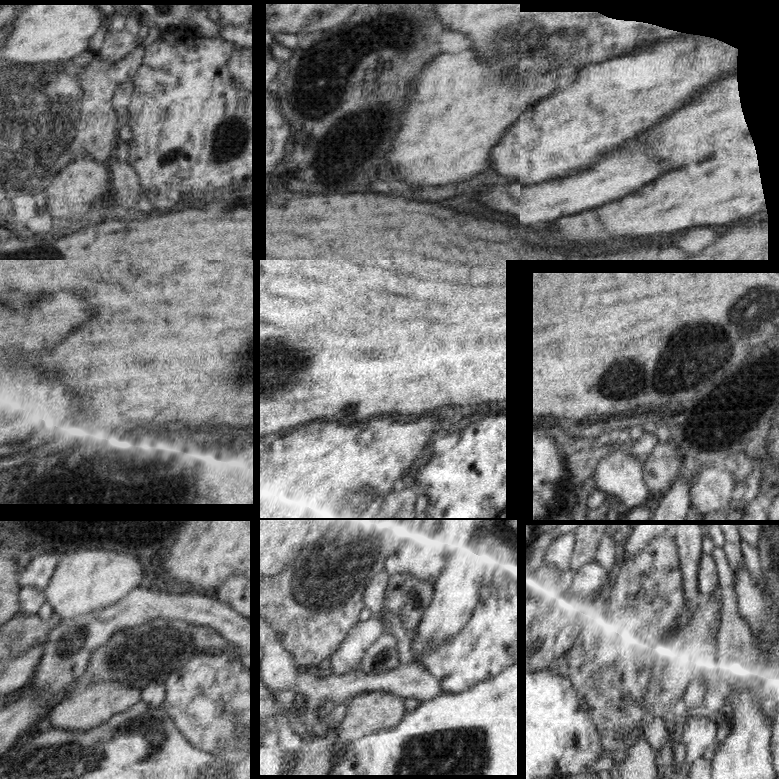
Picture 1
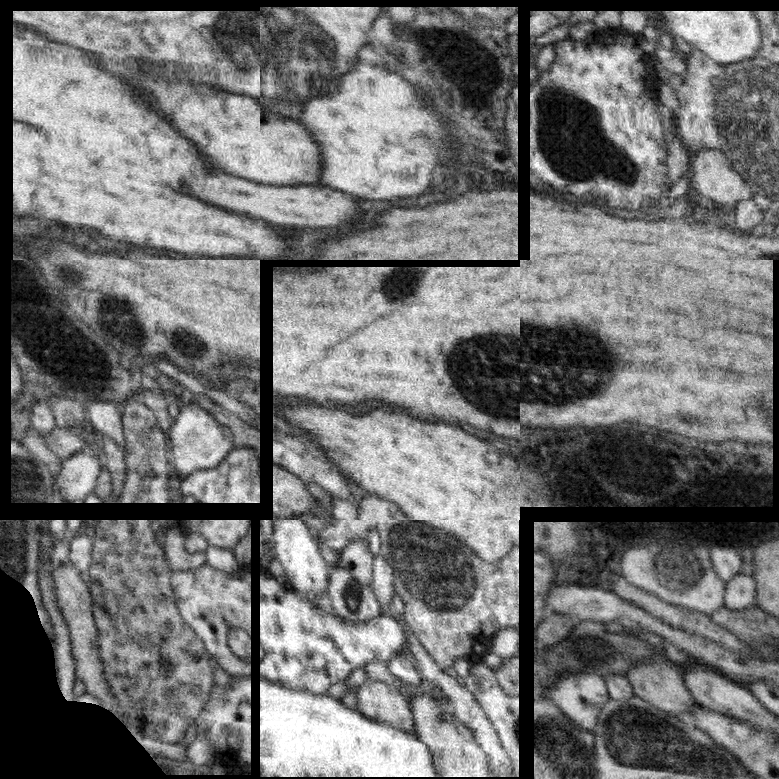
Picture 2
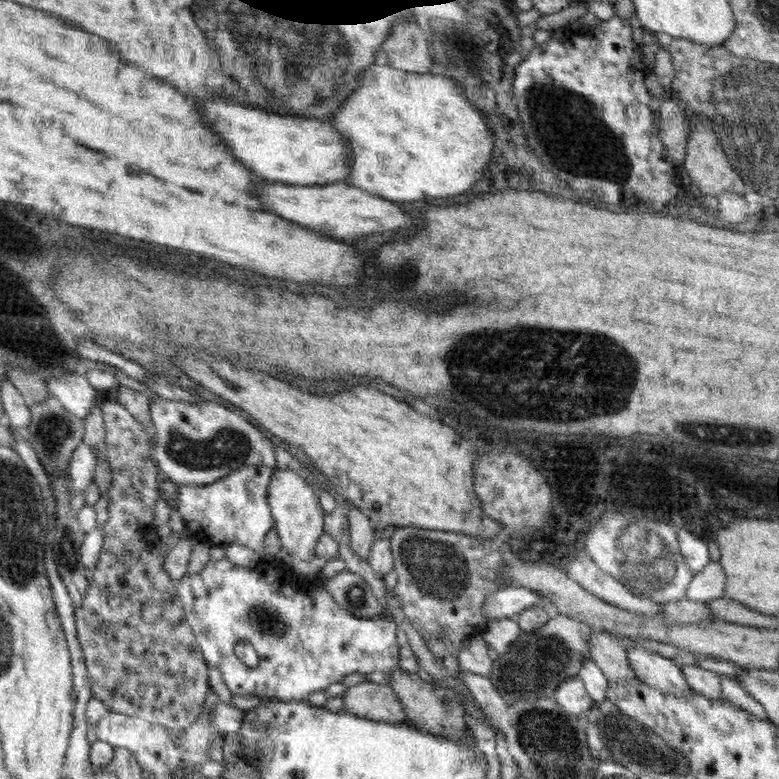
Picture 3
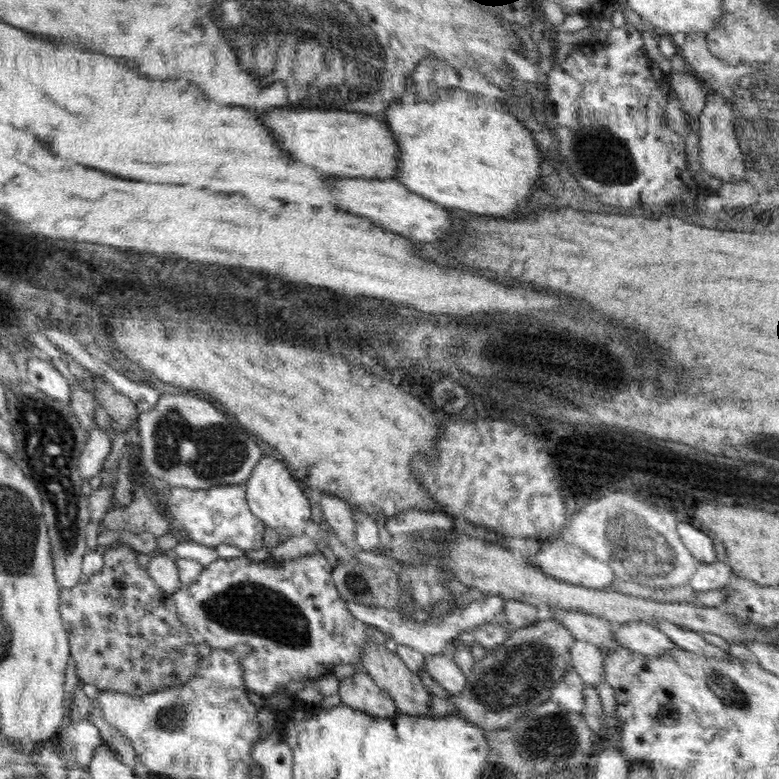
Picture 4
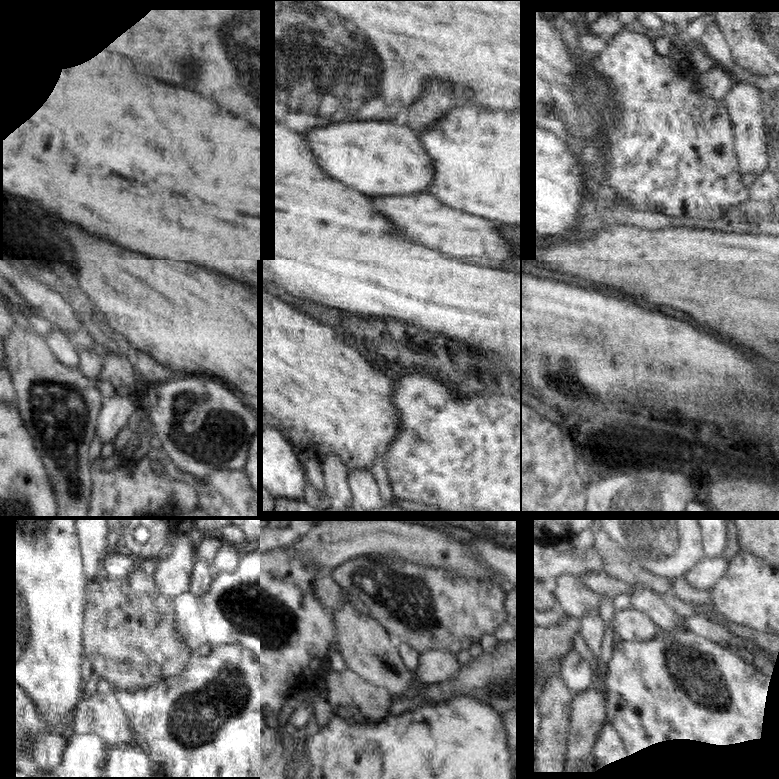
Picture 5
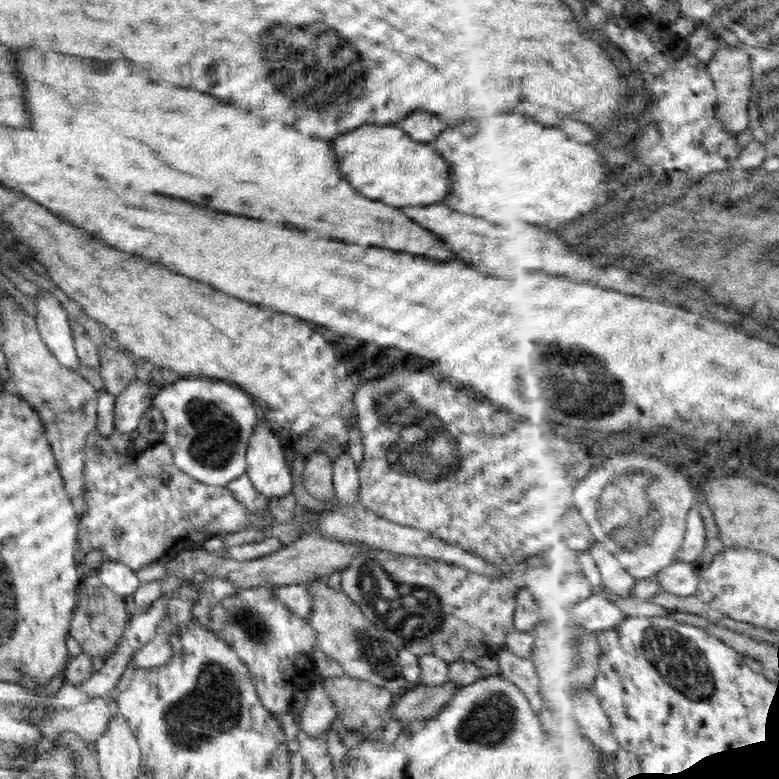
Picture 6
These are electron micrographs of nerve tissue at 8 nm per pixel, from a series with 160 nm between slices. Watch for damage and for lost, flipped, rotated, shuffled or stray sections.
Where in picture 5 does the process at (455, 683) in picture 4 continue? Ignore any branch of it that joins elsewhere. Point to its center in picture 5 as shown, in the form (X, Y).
(435, 667)

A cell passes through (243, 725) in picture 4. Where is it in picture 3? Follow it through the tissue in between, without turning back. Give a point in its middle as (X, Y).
(159, 755)

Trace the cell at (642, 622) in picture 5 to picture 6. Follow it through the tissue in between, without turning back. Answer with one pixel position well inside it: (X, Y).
(598, 613)

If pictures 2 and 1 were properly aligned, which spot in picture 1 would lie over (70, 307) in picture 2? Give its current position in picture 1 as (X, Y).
(738, 339)

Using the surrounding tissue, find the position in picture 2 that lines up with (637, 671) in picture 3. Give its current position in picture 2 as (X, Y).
(660, 669)

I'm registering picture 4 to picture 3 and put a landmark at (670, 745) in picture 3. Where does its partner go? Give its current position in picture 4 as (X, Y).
(701, 723)

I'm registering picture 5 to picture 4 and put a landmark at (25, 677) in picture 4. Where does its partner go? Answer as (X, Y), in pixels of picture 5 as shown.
(44, 683)

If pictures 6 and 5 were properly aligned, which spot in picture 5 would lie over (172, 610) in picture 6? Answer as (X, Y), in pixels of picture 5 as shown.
(186, 601)

